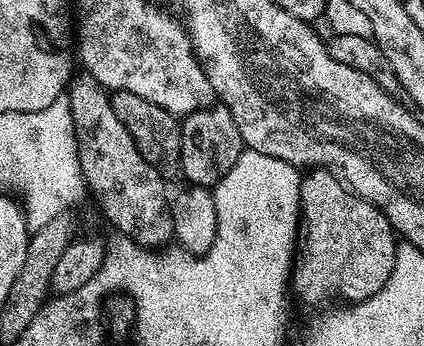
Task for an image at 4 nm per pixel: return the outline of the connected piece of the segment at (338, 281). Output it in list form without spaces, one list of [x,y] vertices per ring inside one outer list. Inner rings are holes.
[[[312,169],[300,181],[298,250],[290,276],[290,287],[308,307],[340,299],[345,304],[374,297],[390,269],[398,246],[396,230],[375,207],[348,190],[331,171]]]

